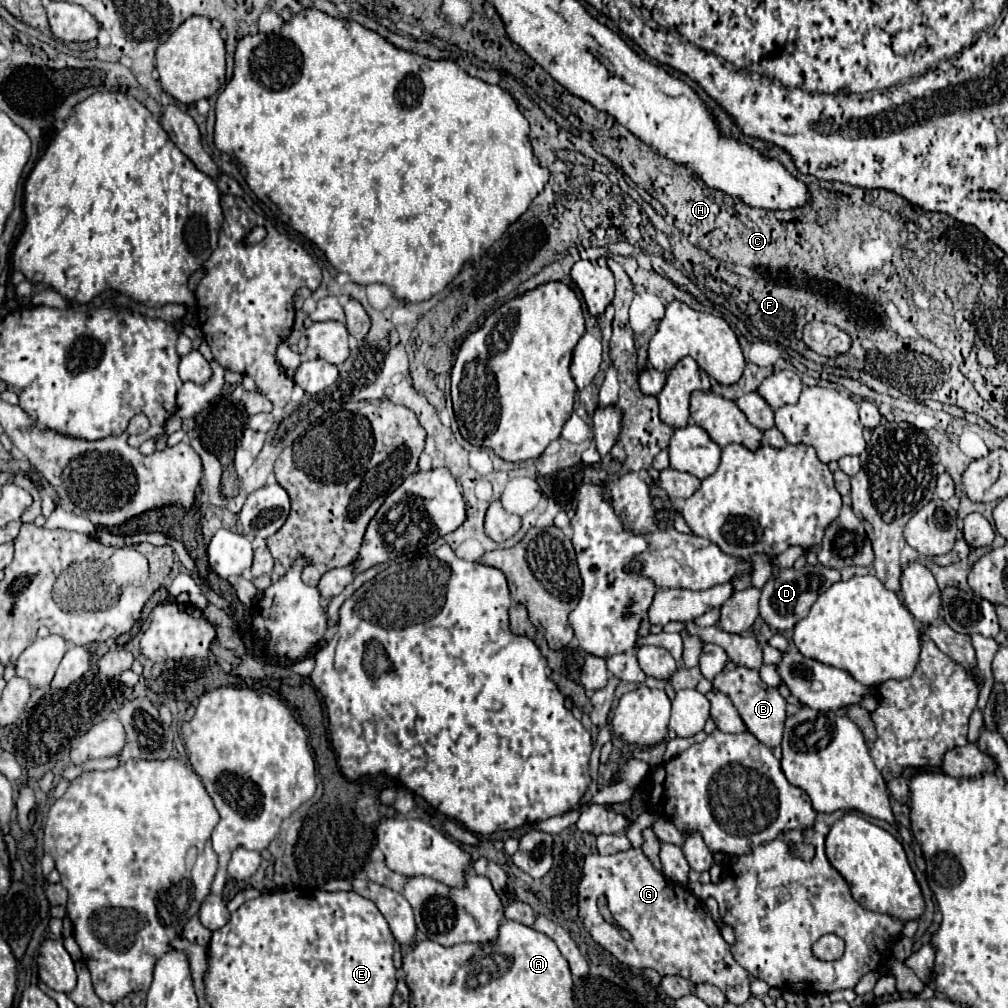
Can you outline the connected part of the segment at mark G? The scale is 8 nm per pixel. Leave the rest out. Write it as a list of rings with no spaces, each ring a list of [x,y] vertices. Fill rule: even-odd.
[[[630,848],[612,856],[588,854],[584,858],[582,880],[578,884],[578,916],[588,934],[614,958],[632,968],[654,968],[660,976],[682,976],[694,984],[706,982],[718,986],[732,1004],[744,1004],[750,994],[750,974],[732,958],[730,946],[722,938],[716,922],[706,912],[700,898],[696,898],[686,886],[672,884],[658,872],[646,858],[642,848]],[[598,898],[606,898],[612,920],[606,920],[598,910]]]

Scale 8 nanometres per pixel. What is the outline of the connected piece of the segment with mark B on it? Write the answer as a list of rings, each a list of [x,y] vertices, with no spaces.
[[[736,668],[736,670],[724,670],[720,672],[714,680],[712,686],[720,692],[724,692],[732,704],[736,706],[740,718],[744,720],[746,728],[750,734],[754,734],[762,744],[776,748],[780,746],[782,740],[782,730],[784,730],[784,720],[786,720],[786,700],[780,696],[780,692],[776,688],[768,688],[756,670],[748,670],[748,668]]]

